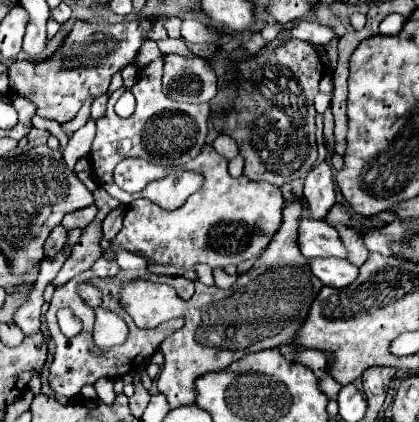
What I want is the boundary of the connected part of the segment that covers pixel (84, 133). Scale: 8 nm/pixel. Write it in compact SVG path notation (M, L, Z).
M89 118L87 124L83 128L79 128L67 142L67 146L63 148L63 158L67 162L67 166L73 170L75 162L79 158L85 156L85 150L91 148L91 142L95 138L95 120Z

